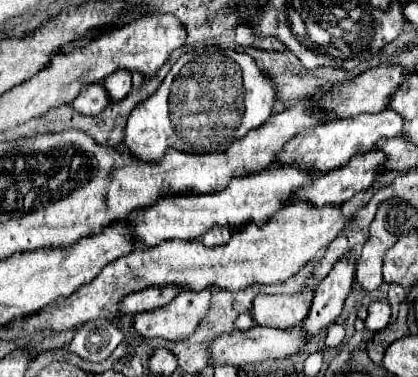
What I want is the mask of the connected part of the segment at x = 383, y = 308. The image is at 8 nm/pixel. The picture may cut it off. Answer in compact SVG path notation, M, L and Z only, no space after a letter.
M374 301L368 307L368 317L364 319L364 327L372 333L382 331L390 319L390 307L386 301Z

